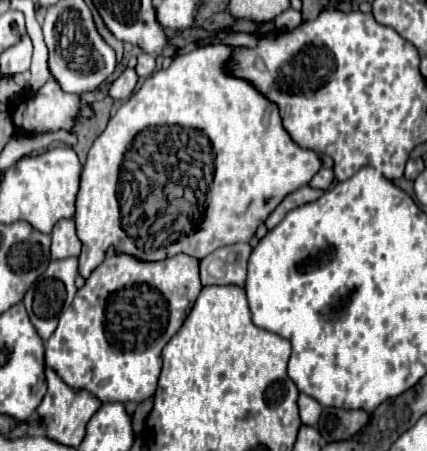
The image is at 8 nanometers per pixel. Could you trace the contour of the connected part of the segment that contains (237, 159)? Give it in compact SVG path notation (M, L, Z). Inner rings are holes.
M207 45L207 47L199 47L191 53L179 55L173 59L173 63L169 65L169 69L161 69L157 73L153 73L141 87L139 91L135 91L119 109L117 113L109 119L105 131L97 137L97 141L93 143L89 155L87 155L87 163L83 167L81 173L81 187L79 187L79 195L77 195L77 213L75 213L75 223L77 223L77 235L81 239L81 255L79 255L79 275L83 279L87 279L91 275L91 271L95 267L99 267L103 263L103 259L107 257L107 251L113 247L115 253L127 253L139 261L163 261L167 257L185 253L191 255L195 259L203 259L207 257L207 253L215 251L217 247L225 247L225 245L233 245L233 243L241 243L241 241L249 241L257 227L261 223L265 223L265 219L275 211L275 207L283 201L283 197L287 197L289 193L293 193L295 189L307 185L311 181L311 177L321 169L321 159L315 151L311 149L301 149L291 137L289 133L283 129L281 125L281 117L279 117L279 109L275 103L271 103L269 99L265 99L251 83L231 77L225 69L223 63L229 59L231 55L231 45ZM209 177L207 183L207 191L203 197L203 191L199 189L201 179Z

